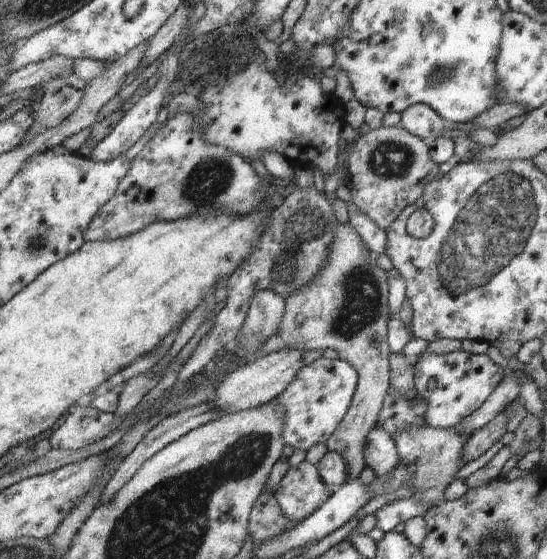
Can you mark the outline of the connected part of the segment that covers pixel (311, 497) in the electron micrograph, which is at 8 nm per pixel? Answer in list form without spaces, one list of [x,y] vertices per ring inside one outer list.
[[[301,461],[284,473],[275,496],[282,516],[298,522],[316,511],[332,491],[318,476],[315,465]]]

